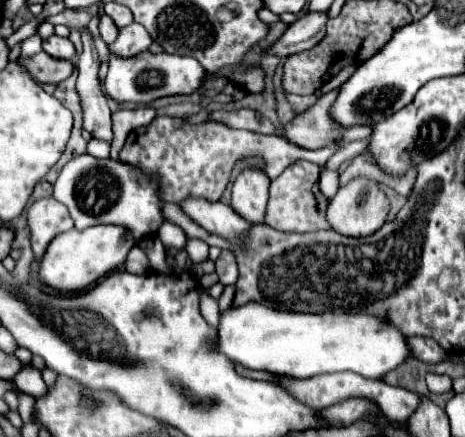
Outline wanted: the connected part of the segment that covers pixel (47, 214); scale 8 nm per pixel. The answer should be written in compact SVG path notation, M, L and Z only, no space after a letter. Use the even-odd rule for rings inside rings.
M42 197L40 201L34 201L28 209L28 227L32 235L32 249L36 259L40 259L48 247L48 243L64 231L70 231L74 227L72 217L60 201L54 197Z

